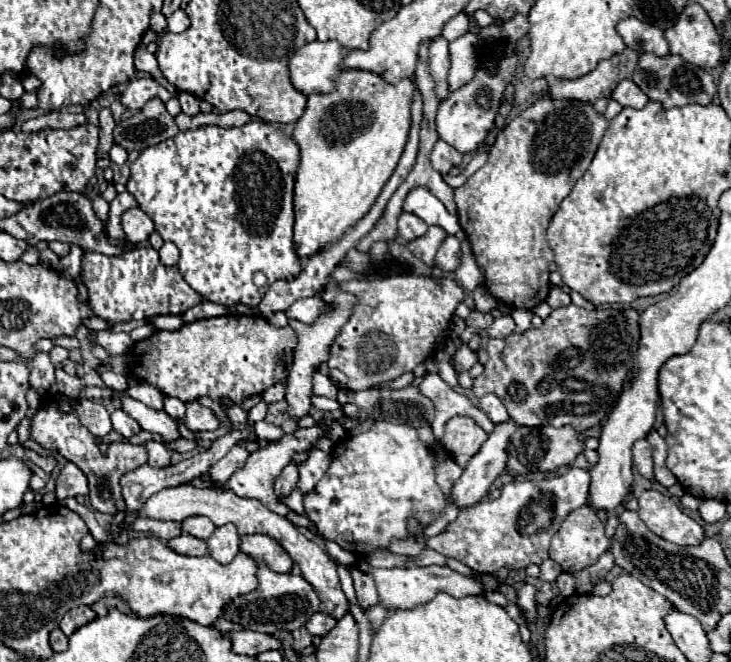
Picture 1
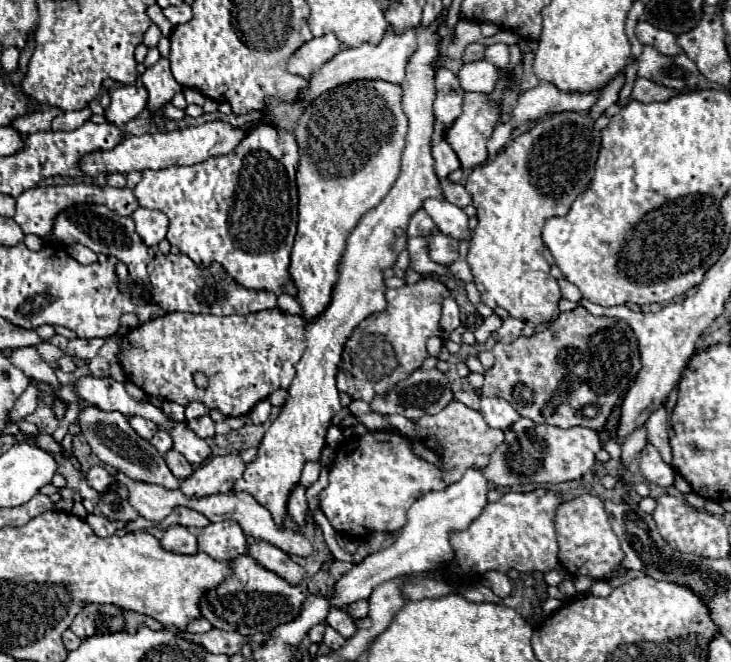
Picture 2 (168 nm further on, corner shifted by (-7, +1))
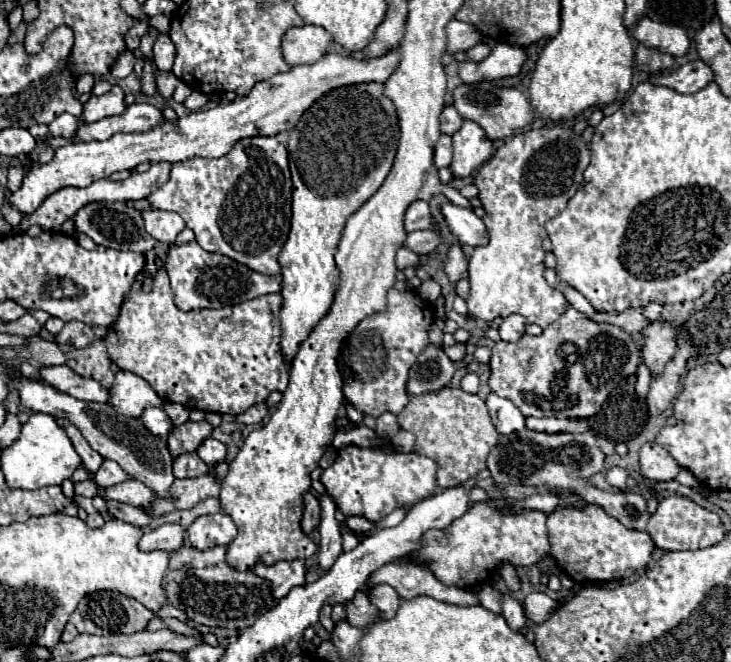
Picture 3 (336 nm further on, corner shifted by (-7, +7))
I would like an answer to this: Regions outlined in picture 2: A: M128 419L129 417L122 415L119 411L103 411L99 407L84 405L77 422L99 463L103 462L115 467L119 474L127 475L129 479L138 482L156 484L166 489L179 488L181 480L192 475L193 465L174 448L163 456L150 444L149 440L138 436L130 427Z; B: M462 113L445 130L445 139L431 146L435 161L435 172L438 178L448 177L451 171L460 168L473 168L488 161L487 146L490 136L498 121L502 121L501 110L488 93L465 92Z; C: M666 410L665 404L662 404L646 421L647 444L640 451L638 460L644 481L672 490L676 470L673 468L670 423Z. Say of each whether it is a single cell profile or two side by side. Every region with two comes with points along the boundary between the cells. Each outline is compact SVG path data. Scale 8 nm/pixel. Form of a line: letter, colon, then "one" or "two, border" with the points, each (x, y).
A: two, border (163, 456), (166, 466), (180, 480)
B: two, border (444, 140), (457, 156), (461, 167)
C: two, border (647, 443), (649, 442), (658, 451), (661, 458), (672, 466)

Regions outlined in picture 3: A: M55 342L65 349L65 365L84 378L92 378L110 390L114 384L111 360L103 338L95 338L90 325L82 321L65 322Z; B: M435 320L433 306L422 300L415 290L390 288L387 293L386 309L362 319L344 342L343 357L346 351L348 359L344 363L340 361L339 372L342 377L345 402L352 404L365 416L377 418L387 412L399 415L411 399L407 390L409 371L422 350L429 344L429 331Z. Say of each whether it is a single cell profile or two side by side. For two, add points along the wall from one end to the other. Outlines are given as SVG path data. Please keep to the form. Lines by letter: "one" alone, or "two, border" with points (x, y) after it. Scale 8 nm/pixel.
A: two, border (95, 338), (82, 347), (71, 345), (65, 347)
B: one

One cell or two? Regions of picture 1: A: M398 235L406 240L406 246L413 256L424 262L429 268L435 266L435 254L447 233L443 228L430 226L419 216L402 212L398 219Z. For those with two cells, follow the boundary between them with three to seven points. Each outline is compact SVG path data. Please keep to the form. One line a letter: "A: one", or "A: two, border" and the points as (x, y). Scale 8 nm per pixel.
A: two, border (428, 227), (422, 235), (406, 243)

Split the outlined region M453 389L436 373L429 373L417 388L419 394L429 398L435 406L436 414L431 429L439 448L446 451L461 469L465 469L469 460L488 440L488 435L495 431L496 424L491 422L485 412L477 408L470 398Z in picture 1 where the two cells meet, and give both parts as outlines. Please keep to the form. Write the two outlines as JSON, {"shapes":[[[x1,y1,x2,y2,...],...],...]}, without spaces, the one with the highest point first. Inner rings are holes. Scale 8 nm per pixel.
{"shapes":[[[429,373,417,388,419,394,429,398,435,406,436,414,431,429,437,443,443,437,445,424,453,416,467,416,472,418,488,435,494,432,496,424,489,420,485,412,477,408,465,394,459,394,453,389,436,373]],[[453,416,445,424,445,432,438,443,439,448,448,453,461,469,481,449,488,440,488,434,472,418]]]}

